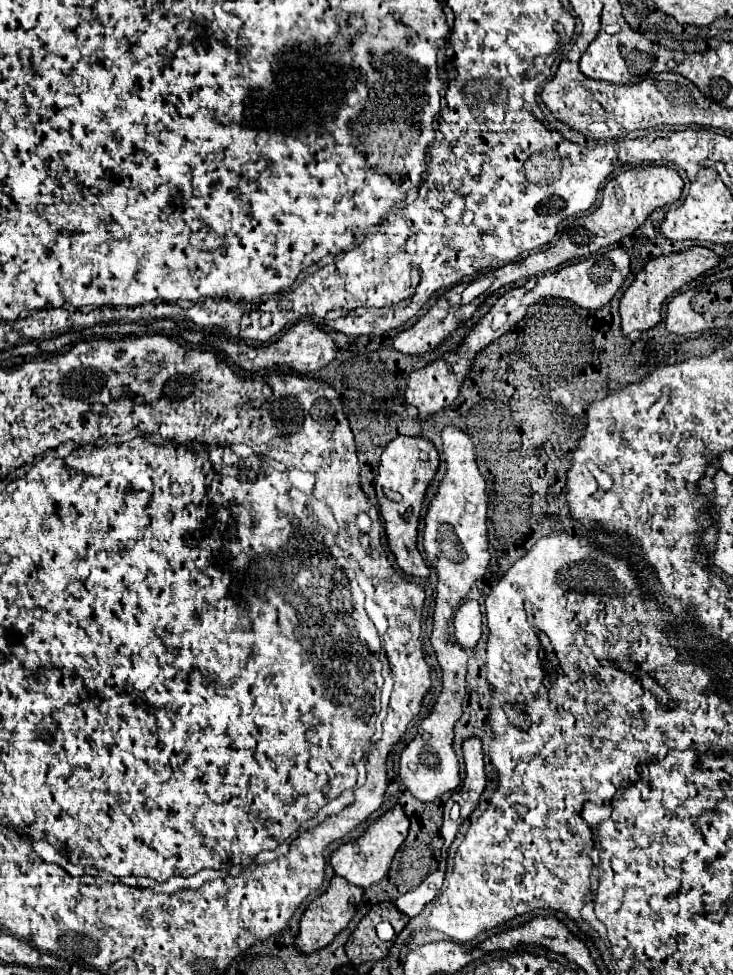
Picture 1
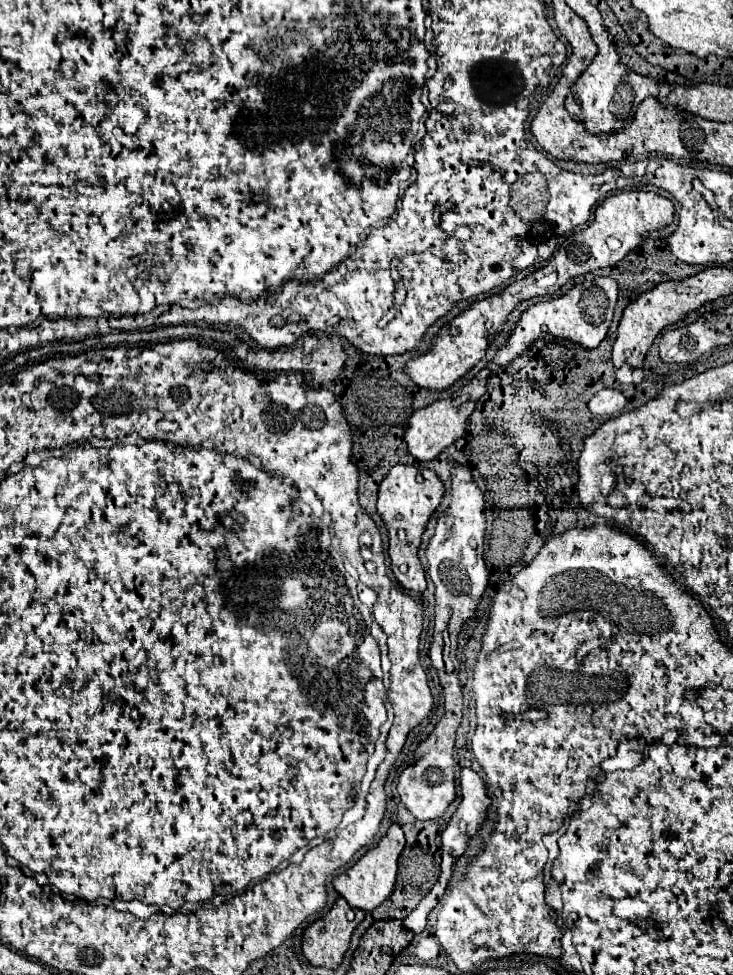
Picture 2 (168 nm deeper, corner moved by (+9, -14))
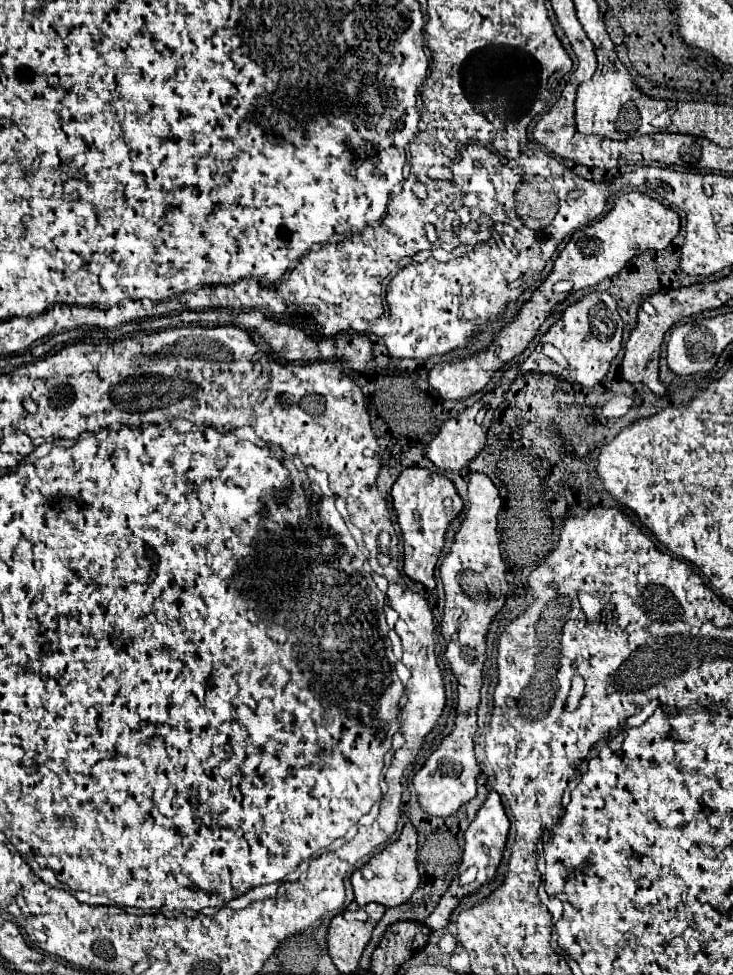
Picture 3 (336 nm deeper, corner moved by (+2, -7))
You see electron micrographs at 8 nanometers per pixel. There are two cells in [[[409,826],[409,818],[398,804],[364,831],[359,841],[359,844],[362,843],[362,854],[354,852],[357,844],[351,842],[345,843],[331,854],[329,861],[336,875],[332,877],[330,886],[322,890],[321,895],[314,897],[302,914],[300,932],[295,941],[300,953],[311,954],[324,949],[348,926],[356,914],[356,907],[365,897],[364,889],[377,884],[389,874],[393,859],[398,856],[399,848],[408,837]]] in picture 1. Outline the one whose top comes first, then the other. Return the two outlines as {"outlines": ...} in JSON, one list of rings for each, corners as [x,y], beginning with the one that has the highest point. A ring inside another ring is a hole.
{"outlines":[[[[399,804],[394,806],[364,831],[359,841],[359,844],[362,843],[362,854],[354,852],[357,844],[351,842],[345,843],[331,854],[329,861],[335,874],[362,889],[370,888],[372,884],[382,881],[389,874],[393,859],[398,856],[399,848],[408,837],[409,826],[410,821],[404,809]]],[[[338,875],[332,877],[329,885],[327,889],[322,890],[321,895],[314,897],[302,914],[299,922],[300,932],[295,941],[296,949],[300,953],[311,954],[329,946],[337,935],[348,926],[348,923],[356,914],[356,907],[365,897],[364,889],[351,884]]]]}

